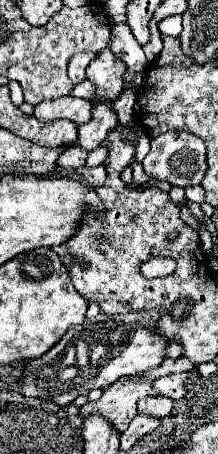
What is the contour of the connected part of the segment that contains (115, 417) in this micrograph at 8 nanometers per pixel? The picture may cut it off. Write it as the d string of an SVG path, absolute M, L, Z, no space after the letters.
M121 378L109 388L105 388L103 396L97 402L87 402L81 410L79 416L87 418L91 414L99 414L117 432L125 432L133 416L137 414L137 402L143 396L153 396L157 394L151 388L151 382L141 382L137 378Z

